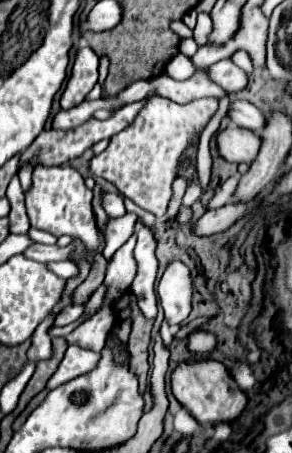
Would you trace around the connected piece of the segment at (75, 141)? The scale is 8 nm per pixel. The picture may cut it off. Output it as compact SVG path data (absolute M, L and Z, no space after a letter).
M151 91L143 101L129 103L129 105L121 107L119 111L113 113L113 117L109 117L109 119L105 119L105 121L89 119L89 121L85 121L83 125L79 125L77 129L71 129L71 131L51 131L51 129L41 131L41 133L37 135L37 139L33 141L33 145L23 153L23 157L21 157L21 165L23 165L25 161L29 161L29 159L35 161L35 165L39 165L39 163L41 163L41 165L61 165L61 163L67 163L67 161L79 157L85 149L89 149L89 147L95 145L97 141L107 139L107 137L115 135L117 131L123 131L125 127L129 127L129 123L133 123L135 115L141 111L141 107L147 103L147 99L149 99L149 97L155 97L155 95L157 95L157 91Z

